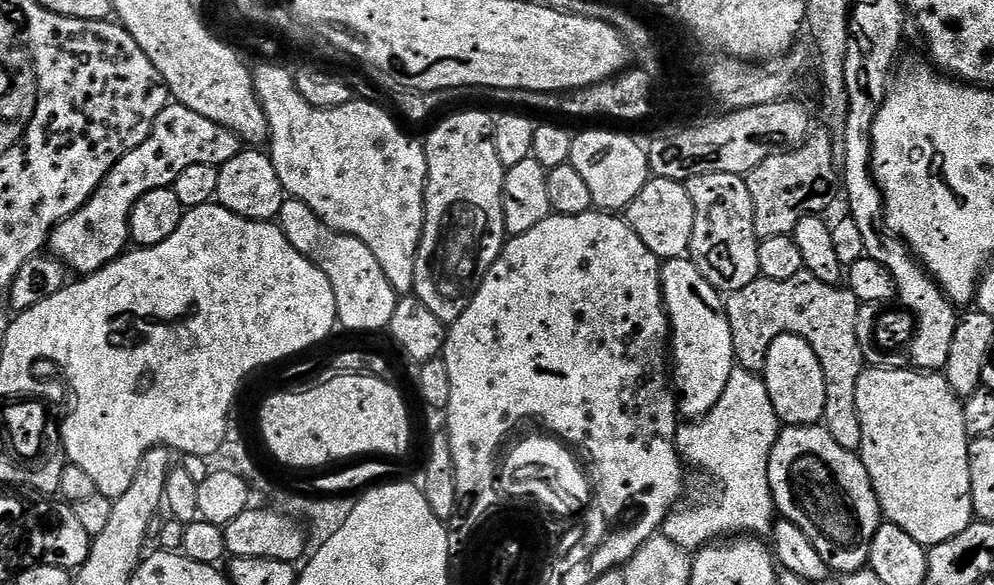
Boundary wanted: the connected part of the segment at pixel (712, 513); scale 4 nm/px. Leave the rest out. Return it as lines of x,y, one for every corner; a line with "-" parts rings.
736,366
733,367
732,373
730,374
730,382
726,382
726,390
722,390
722,398
718,398
718,402
712,409
701,417
698,421
689,423
690,426
679,425
676,430
676,449
681,459
687,465
694,465
702,468
706,473
710,474
719,484
720,492
718,496
708,499
704,504
700,506
692,506
686,510
673,510
664,519
664,523
661,527
661,533
665,535
670,541
681,549
687,552
696,552
700,548
705,547
708,543
711,543
714,539
723,537
722,534
730,534
729,536
749,536
752,538
764,538
769,535
772,531
774,523
774,505
772,503
772,491
770,490
769,482
769,458
772,453
772,447
777,438
779,438
782,425
780,419
774,414
774,406
770,402
770,394
766,390
763,379
757,373
746,370
745,368

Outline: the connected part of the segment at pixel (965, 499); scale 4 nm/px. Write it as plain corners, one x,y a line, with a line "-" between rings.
897,366
895,368
865,367
864,372
858,378
858,414
862,422
862,442
860,443
859,457
866,466
866,474
870,474
870,482
874,486
874,494
880,503
883,519
887,523
898,526
914,538
914,542
925,546
941,544
966,530
974,523
972,515
972,499
970,498
970,462
968,461
968,445
970,437
966,434
966,422
962,422
962,410
964,409
961,397
950,390
950,382
938,372
922,372
911,367

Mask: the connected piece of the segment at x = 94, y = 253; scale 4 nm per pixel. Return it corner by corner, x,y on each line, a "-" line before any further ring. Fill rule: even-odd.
170,102
158,114
154,122
154,130
142,146
134,146
126,158
122,158
102,178
98,190
70,218
66,218
52,232
50,241
51,255
61,260
65,268
81,277
92,276
102,270
110,262
123,256
130,241
130,214
142,198
142,194
150,194
150,190
170,188
172,183
186,170
186,166
199,164
221,165
230,162
242,151
242,141
230,130
219,128
210,118
202,118
202,114
194,114
185,104

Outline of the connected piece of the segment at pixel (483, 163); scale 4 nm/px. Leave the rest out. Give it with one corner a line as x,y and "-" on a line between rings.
456,112
448,116
432,133
428,140
423,141
426,162
428,163
428,183
424,185
424,229
418,246
418,258
414,262
414,294
445,326
451,326
455,320
462,318
462,310
470,306
474,294
479,290
480,283
484,281
484,275
490,270
490,266
500,256
506,243
504,230
504,173
506,169
502,162
498,162
498,150
494,150
494,138
492,137
491,115
484,112

